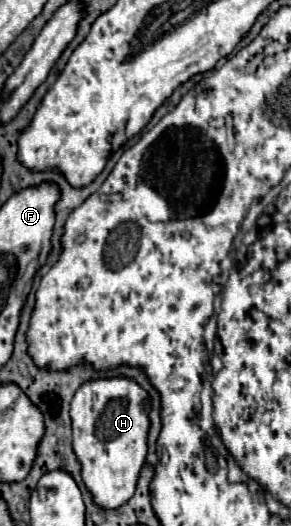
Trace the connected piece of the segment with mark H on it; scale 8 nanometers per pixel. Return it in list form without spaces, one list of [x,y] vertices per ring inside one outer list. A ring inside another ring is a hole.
[[[128,376],[88,380],[74,394],[70,408],[74,452],[82,462],[84,484],[98,506],[118,508],[132,498],[148,454],[148,414],[148,392]]]

